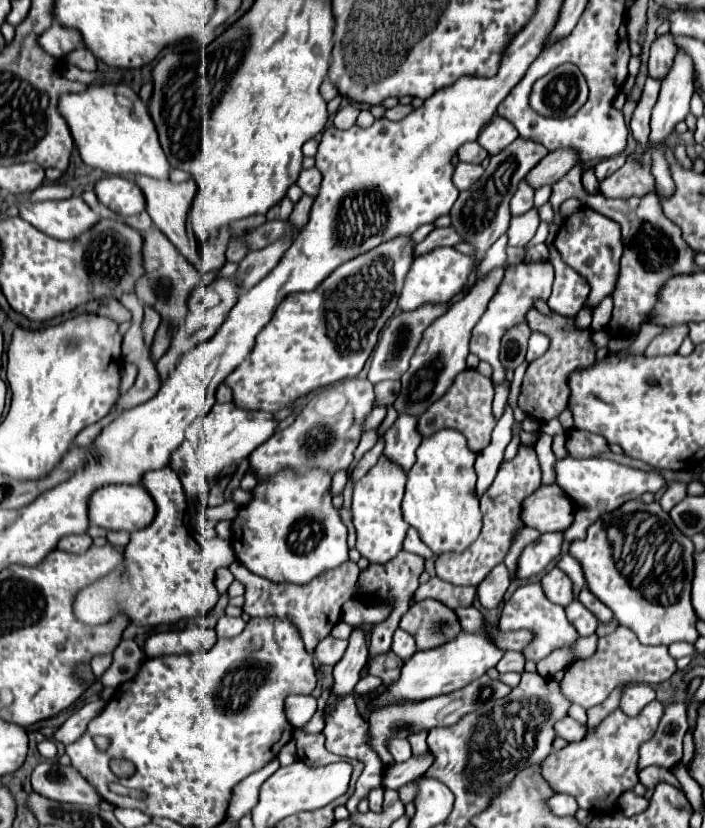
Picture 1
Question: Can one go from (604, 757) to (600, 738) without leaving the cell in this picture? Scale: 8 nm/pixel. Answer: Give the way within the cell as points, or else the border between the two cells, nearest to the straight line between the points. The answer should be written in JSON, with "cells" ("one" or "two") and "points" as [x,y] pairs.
{"cells":"one","points":[[607,755]]}

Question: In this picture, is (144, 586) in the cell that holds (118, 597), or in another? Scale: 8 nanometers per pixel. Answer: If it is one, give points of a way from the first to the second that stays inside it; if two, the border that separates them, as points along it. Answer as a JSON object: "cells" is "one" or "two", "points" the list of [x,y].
{"cells":"one","points":[[132,593]]}

